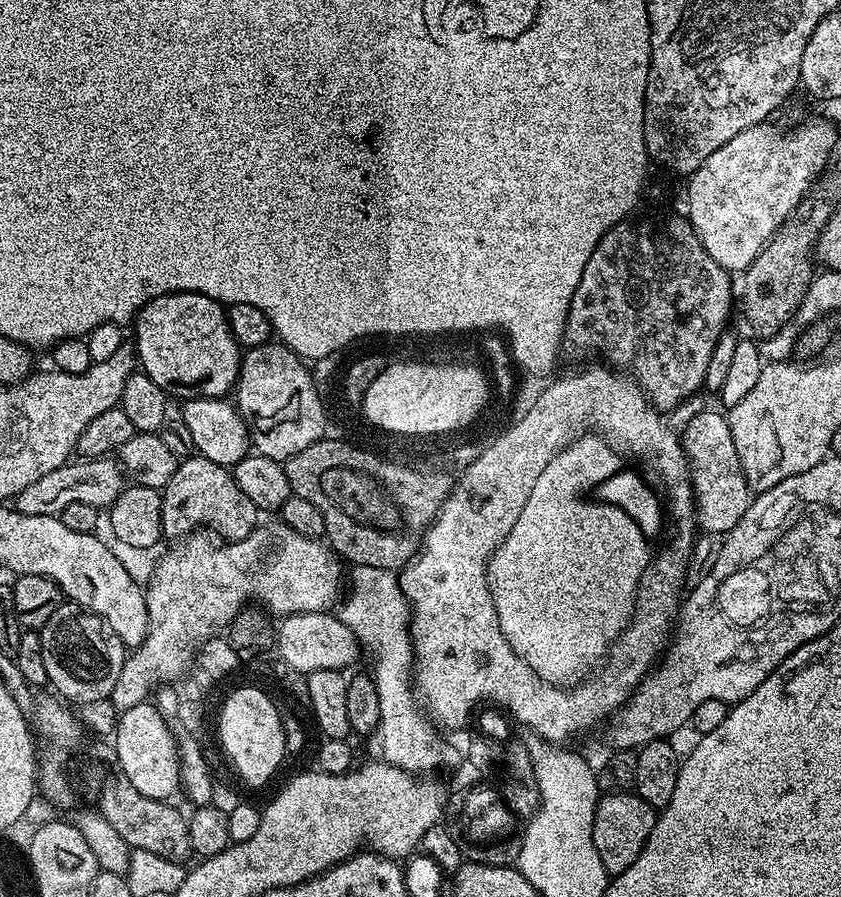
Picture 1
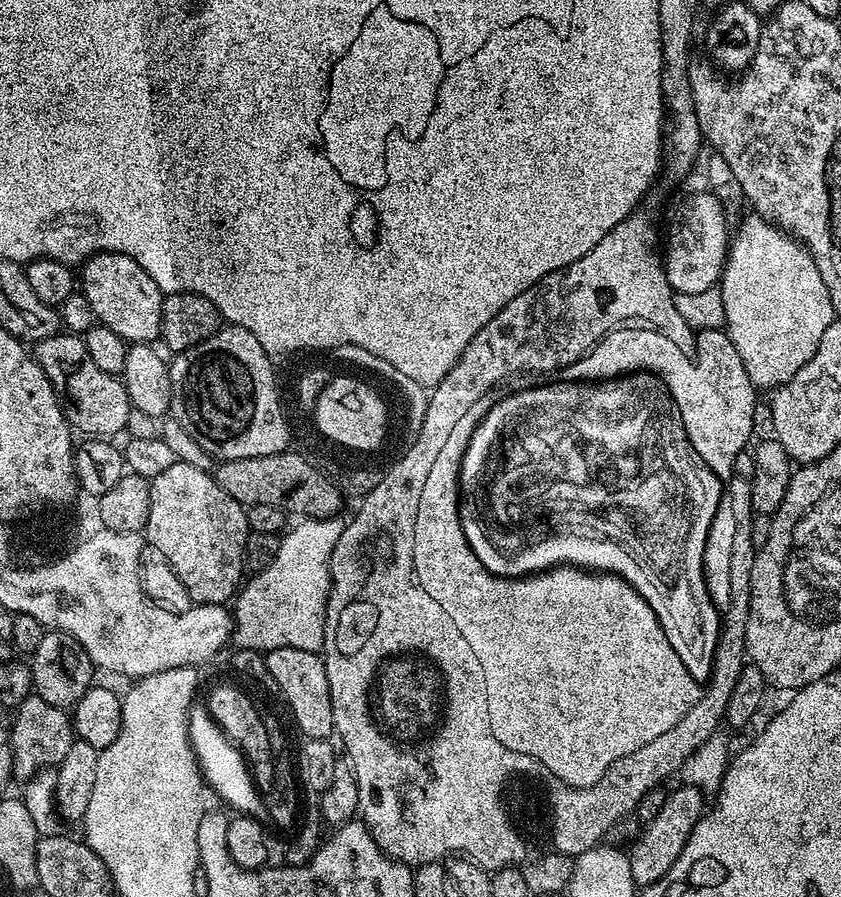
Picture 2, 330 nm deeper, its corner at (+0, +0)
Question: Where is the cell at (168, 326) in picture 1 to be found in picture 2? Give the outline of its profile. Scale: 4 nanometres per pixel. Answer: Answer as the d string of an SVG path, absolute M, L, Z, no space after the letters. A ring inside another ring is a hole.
M95 252L79 269L78 288L89 302L95 319L129 345L152 344L159 337L165 293L134 258L117 252Z

